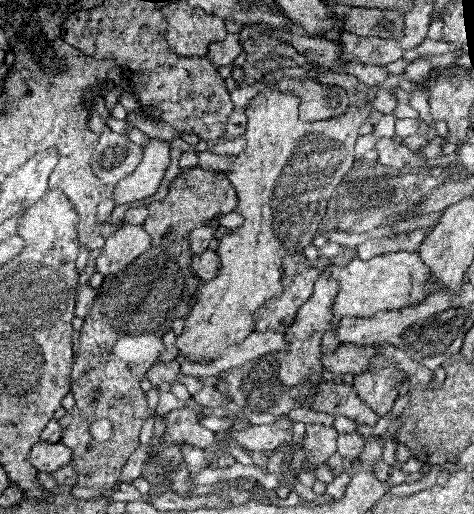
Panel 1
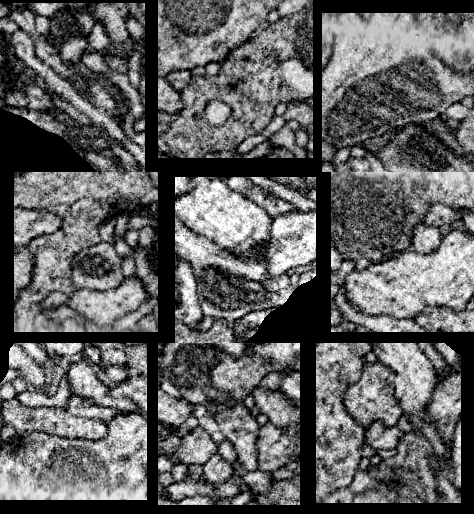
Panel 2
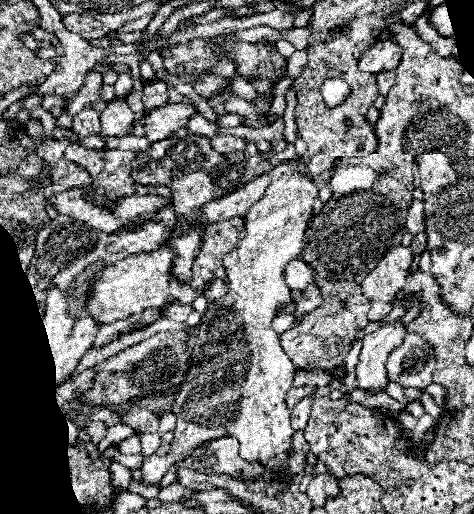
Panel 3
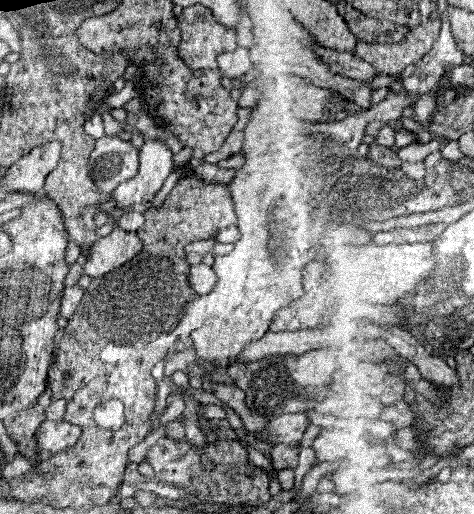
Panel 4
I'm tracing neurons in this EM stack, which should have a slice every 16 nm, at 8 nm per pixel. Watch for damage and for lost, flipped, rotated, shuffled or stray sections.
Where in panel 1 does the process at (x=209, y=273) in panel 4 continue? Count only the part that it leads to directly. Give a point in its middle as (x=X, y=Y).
(x=207, y=265)

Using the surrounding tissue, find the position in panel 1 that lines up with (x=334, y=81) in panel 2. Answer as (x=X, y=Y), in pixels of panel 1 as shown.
(x=254, y=205)

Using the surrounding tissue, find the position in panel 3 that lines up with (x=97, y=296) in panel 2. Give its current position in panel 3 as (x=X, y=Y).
(x=388, y=346)

